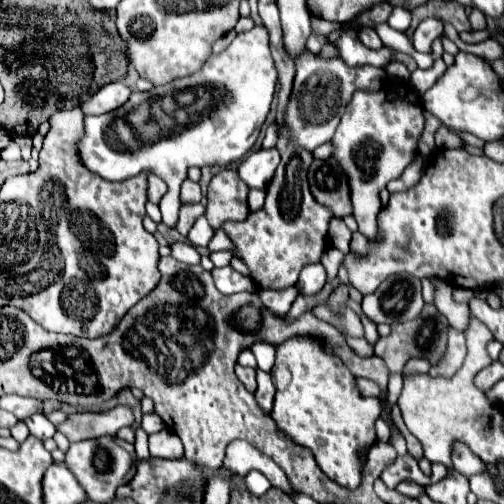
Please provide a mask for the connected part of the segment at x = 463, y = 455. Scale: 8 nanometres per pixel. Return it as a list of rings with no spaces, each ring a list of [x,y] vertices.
[[[461,442],[453,446],[452,461],[458,461],[458,471],[466,476],[479,473],[485,468],[484,462]]]

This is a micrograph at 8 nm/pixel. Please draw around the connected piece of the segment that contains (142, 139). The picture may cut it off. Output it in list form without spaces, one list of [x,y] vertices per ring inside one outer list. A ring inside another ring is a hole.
[[[255,26],[253,30],[249,32],[243,32],[243,34],[237,34],[237,38],[231,42],[231,46],[217,54],[217,56],[211,56],[203,68],[191,76],[183,76],[179,80],[173,80],[169,84],[163,84],[159,88],[151,88],[149,92],[133,92],[131,98],[117,110],[109,112],[109,114],[99,114],[99,116],[85,116],[85,132],[79,140],[79,162],[89,170],[89,172],[95,172],[97,176],[103,176],[103,180],[127,180],[127,178],[133,178],[137,176],[139,172],[143,170],[151,170],[153,174],[157,174],[159,178],[163,178],[167,182],[168,191],[166,197],[163,197],[159,203],[159,208],[162,214],[162,221],[167,228],[175,228],[177,226],[177,212],[179,212],[179,186],[181,182],[185,180],[187,176],[187,168],[191,166],[197,166],[197,168],[203,168],[203,166],[227,166],[227,162],[235,162],[239,158],[243,158],[255,144],[257,136],[259,136],[259,130],[269,114],[269,106],[271,106],[271,100],[273,100],[273,94],[275,94],[275,84],[277,84],[277,68],[275,68],[275,62],[271,58],[271,50],[269,50],[269,32],[265,26]]]

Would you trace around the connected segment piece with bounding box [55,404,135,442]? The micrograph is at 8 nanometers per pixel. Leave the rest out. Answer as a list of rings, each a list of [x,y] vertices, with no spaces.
[[[115,406],[105,412],[77,412],[69,414],[67,420],[55,426],[61,434],[67,436],[69,442],[79,442],[85,438],[99,438],[117,434],[123,426],[133,426],[135,416],[129,406]]]

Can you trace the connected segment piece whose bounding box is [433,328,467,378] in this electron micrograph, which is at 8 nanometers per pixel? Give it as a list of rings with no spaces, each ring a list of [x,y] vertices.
[[[455,328],[449,330],[449,348],[447,348],[447,356],[441,362],[439,368],[435,370],[435,376],[443,376],[443,378],[451,378],[463,364],[467,354],[467,346],[465,346],[465,338],[461,332],[457,332]]]

